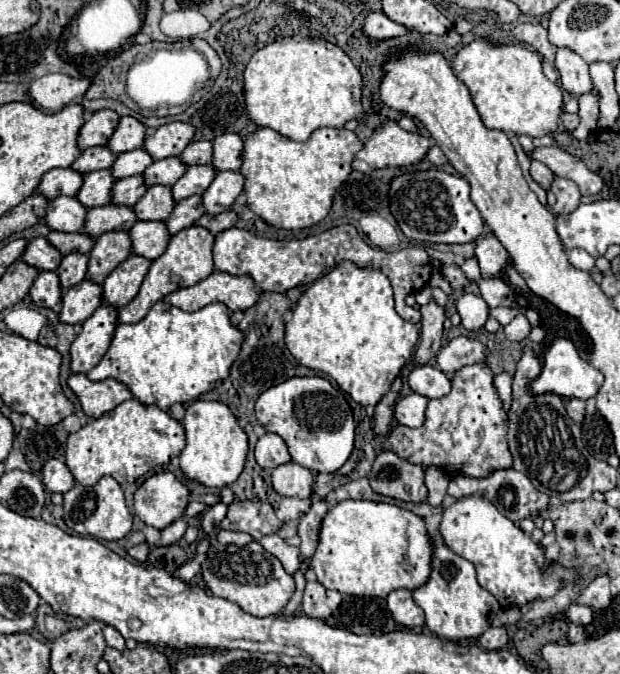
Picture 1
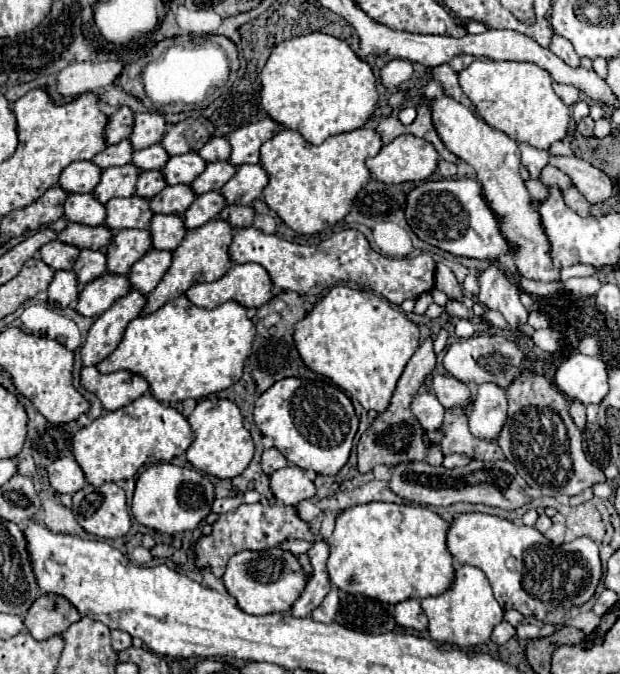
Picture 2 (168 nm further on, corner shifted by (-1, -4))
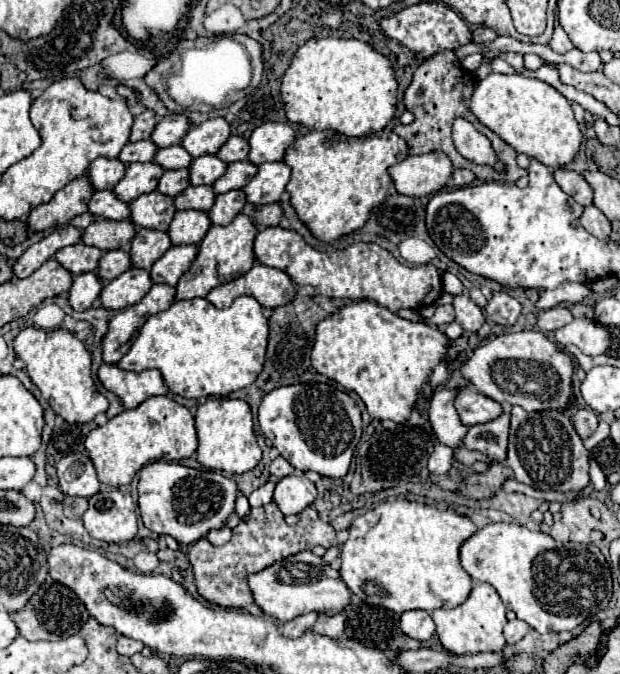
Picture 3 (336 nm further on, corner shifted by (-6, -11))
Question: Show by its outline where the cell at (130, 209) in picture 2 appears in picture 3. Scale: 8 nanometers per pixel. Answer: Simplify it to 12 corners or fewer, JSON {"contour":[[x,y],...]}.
{"contour":[[158,190],[130,204],[136,226],[168,230],[174,198]]}

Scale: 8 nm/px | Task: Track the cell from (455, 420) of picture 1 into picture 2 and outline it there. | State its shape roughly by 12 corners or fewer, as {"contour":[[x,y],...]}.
{"contour":[[447,409],[441,429],[425,443],[443,455],[503,459],[495,439],[469,433],[467,409]]}

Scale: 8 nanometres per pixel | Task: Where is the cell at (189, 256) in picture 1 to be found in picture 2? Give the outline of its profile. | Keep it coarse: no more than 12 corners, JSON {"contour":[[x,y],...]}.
{"contour":[[213,219],[185,233],[139,313],[151,315],[191,285],[231,267],[233,229]]}

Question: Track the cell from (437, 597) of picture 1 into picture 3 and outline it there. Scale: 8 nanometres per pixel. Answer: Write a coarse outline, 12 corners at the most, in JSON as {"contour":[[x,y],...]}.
{"contour":[[474,582],[468,600],[432,612],[452,654],[502,652],[506,608]]}

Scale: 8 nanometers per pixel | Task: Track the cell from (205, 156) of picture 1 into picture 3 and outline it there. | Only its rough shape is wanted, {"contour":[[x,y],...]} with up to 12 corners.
{"contour":[[230,136],[216,156],[230,162],[248,160],[250,144]]}

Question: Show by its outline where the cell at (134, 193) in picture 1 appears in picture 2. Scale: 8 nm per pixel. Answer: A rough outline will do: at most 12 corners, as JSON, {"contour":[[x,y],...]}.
{"contour":[[141,171],[137,197],[151,199],[165,187],[161,171]]}

